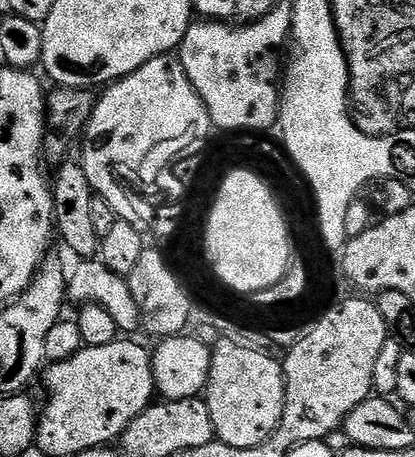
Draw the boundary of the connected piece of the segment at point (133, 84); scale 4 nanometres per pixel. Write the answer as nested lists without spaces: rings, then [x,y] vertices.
[[[171,54],[160,55],[156,59],[146,61],[142,69],[130,73],[124,79],[105,86],[97,98],[92,116],[82,132],[82,158],[86,177],[90,181],[93,192],[106,199],[106,171],[110,161],[122,159],[122,141],[126,137],[132,139],[132,131],[140,133],[168,133],[166,137],[182,137],[184,131],[192,125],[198,127],[198,135],[205,140],[209,138],[212,119],[203,101],[196,100],[194,85],[190,85],[190,77],[186,77],[186,69],[182,69],[179,58]]]

